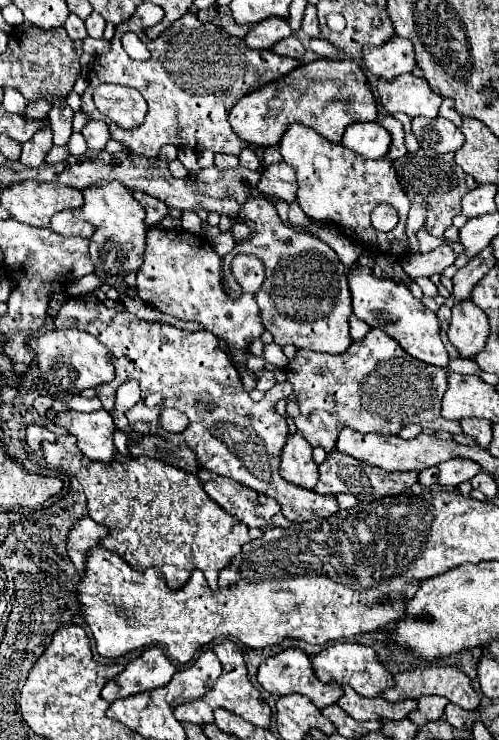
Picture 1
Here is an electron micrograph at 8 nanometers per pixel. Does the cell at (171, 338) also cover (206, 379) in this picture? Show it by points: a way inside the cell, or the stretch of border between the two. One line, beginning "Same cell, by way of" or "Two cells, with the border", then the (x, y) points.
Same cell, by way of (178, 340), (186, 367)

